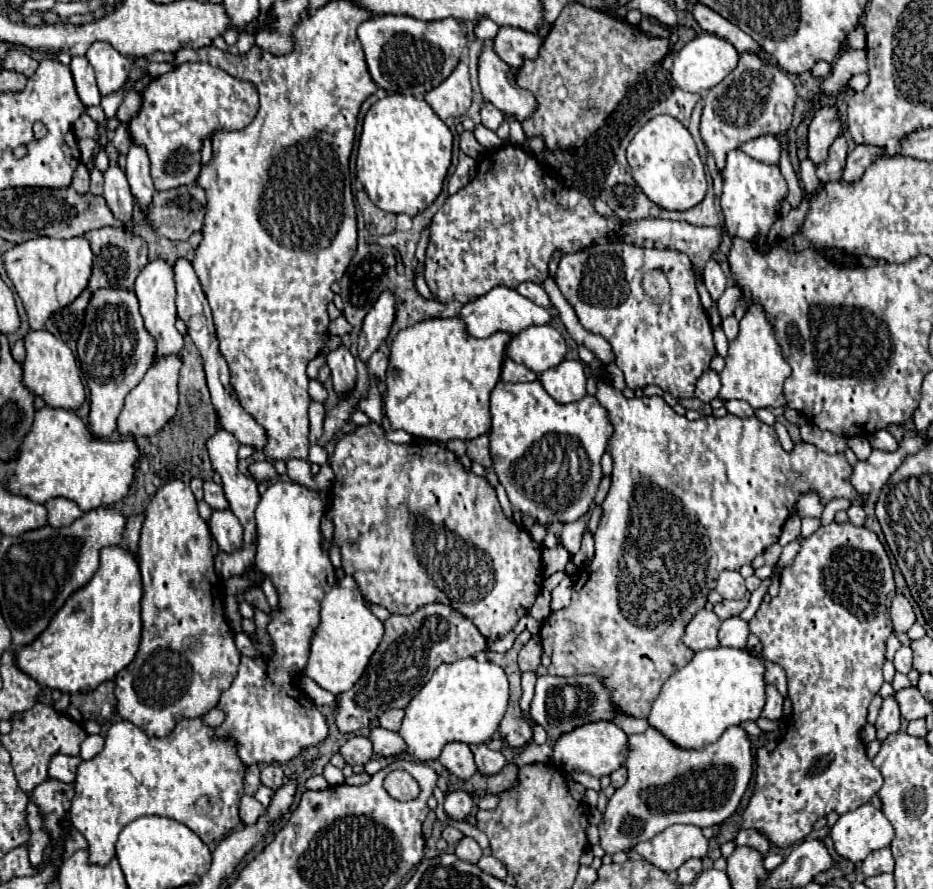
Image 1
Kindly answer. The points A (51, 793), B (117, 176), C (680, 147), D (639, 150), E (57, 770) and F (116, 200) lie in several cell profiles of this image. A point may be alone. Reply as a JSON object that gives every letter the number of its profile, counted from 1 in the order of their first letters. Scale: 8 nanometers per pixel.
{"A":1,"B":2,"C":3,"D":3,"E":4,"F":2}

